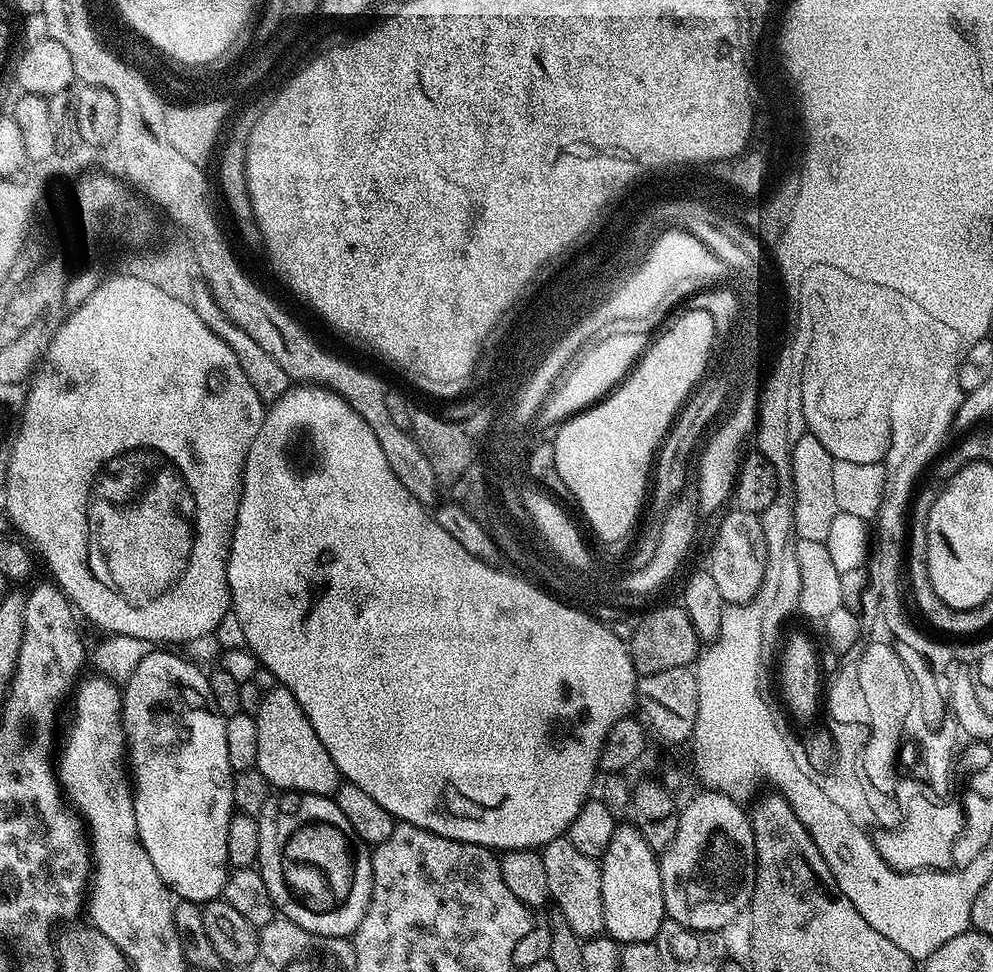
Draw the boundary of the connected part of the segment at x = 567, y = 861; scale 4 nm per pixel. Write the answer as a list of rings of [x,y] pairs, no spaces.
[[[566,838],[545,844],[542,855],[546,862],[546,878],[550,882],[550,897],[556,900],[555,907],[570,922],[570,926],[581,938],[591,938],[604,932],[602,910],[602,878],[597,861],[581,854]]]

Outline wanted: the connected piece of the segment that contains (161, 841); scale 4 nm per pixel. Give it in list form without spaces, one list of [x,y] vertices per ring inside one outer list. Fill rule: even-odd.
[[[155,650],[138,663],[122,688],[124,702],[124,739],[130,780],[134,785],[132,801],[138,838],[154,862],[162,882],[180,900],[205,905],[223,893],[230,863],[228,831],[234,815],[234,775],[226,754],[226,717],[218,710],[210,694],[207,675],[183,655]]]

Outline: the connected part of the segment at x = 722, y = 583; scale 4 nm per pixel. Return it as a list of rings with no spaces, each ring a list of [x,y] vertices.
[[[731,511],[723,513],[724,521],[716,528],[716,537],[712,540],[712,553],[708,556],[706,570],[718,585],[718,594],[722,594],[725,605],[749,604],[758,594],[759,588],[764,585],[768,561],[766,538],[757,513]]]

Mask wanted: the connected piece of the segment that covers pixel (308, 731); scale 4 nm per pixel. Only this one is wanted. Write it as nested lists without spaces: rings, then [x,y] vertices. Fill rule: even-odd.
[[[279,686],[264,693],[262,706],[255,714],[258,726],[258,758],[256,768],[272,783],[273,789],[309,792],[331,797],[340,788],[342,777],[334,758],[322,746],[322,738],[314,734],[310,718],[298,706],[298,698]]]

